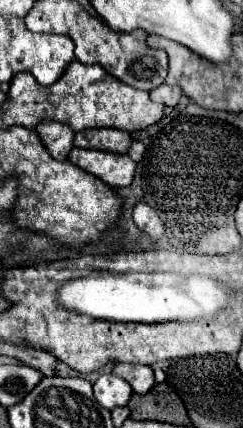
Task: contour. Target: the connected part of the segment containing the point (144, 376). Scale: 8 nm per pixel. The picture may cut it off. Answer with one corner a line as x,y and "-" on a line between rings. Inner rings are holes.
115,364
113,374
127,380
135,394
145,394
155,384
153,370
149,366
143,366
143,364

